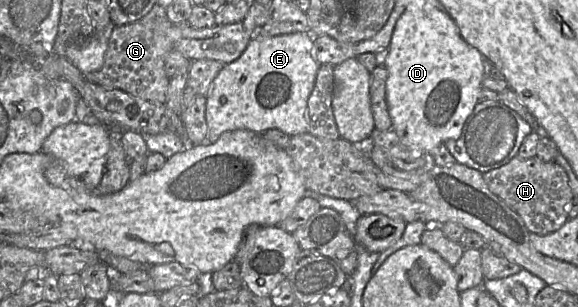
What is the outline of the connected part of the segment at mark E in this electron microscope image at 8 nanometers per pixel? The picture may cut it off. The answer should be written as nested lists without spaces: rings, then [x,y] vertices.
[[[307,32],[251,39],[238,59],[223,66],[205,96],[207,141],[213,143],[221,134],[235,130],[250,130],[263,134],[275,128],[289,136],[309,133],[309,124],[306,119],[307,101],[314,88],[320,67],[311,54],[312,48],[313,36]]]

